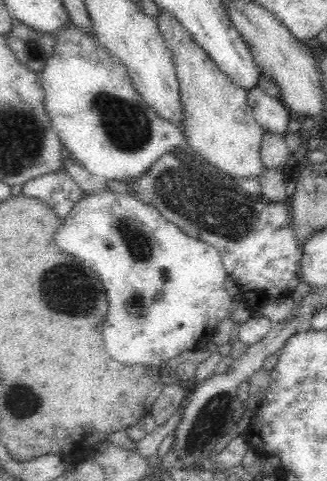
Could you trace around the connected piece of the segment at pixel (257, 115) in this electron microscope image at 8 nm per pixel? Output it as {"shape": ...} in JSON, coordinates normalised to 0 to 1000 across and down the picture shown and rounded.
{"shape":[[[780,175],[755,189],[755,212],[780,254],[810,277],[865,279],[884,237],[865,214],[847,204],[829,204],[804,191],[798,179]]]}

